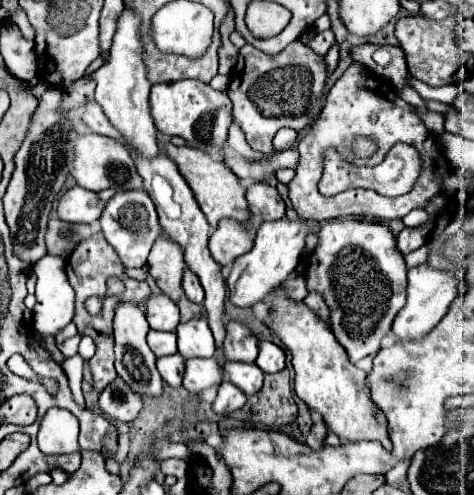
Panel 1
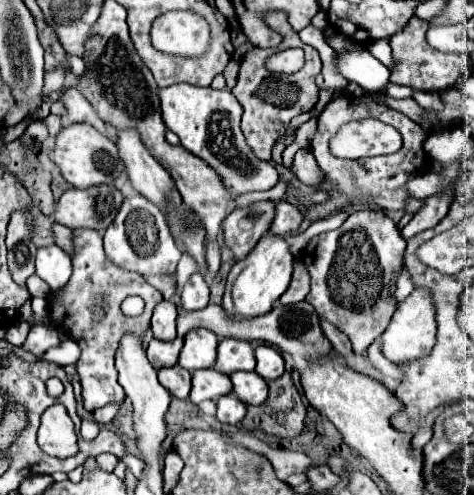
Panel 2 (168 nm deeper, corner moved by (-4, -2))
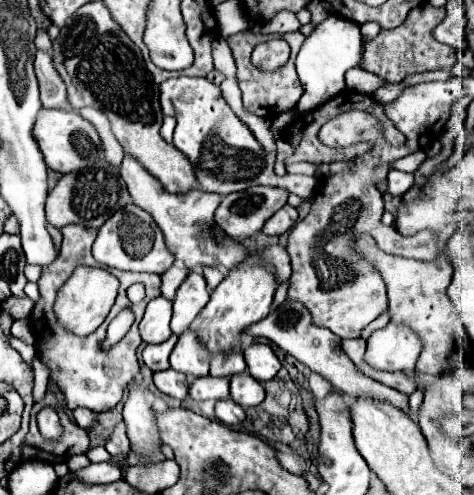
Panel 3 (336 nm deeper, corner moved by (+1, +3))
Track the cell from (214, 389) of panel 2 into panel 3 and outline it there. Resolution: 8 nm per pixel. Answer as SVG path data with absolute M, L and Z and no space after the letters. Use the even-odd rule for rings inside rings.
M200 376L194 378L190 384L190 396L194 400L224 400L228 398L228 378L214 378L214 376Z

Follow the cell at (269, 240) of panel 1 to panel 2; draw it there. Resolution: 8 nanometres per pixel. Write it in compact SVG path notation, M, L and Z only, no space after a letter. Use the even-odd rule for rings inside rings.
M271 233L263 235L255 249L239 261L229 277L227 277L227 291L223 297L223 307L229 311L233 319L249 319L265 315L273 309L273 303L287 291L293 273L293 255L289 253L289 245L283 237L273 237Z

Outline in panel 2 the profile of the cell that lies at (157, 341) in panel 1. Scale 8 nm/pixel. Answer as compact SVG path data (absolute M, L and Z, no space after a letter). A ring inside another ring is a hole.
M177 337L173 341L157 341L153 339L147 347L147 357L153 363L155 369L163 369L163 367L173 367L177 365L179 359L179 351L183 347L183 339Z

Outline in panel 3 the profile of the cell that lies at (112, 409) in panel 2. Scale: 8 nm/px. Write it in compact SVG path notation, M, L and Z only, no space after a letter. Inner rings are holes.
M76 408L76 410L72 412L72 416L74 416L74 420L76 420L76 424L78 424L80 428L90 428L92 422L96 420L96 414L94 414L92 410L88 410L88 408Z

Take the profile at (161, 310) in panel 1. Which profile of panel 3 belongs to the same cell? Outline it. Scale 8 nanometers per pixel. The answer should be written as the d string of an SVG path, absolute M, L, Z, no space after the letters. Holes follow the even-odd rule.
M158 296L148 302L144 318L140 322L140 336L148 344L160 344L172 336L170 330L172 302L164 296Z

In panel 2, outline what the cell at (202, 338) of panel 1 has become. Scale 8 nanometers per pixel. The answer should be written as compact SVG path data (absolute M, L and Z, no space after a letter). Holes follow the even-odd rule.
M193 329L185 335L185 345L179 355L179 365L187 371L209 369L217 357L217 337L207 329Z

